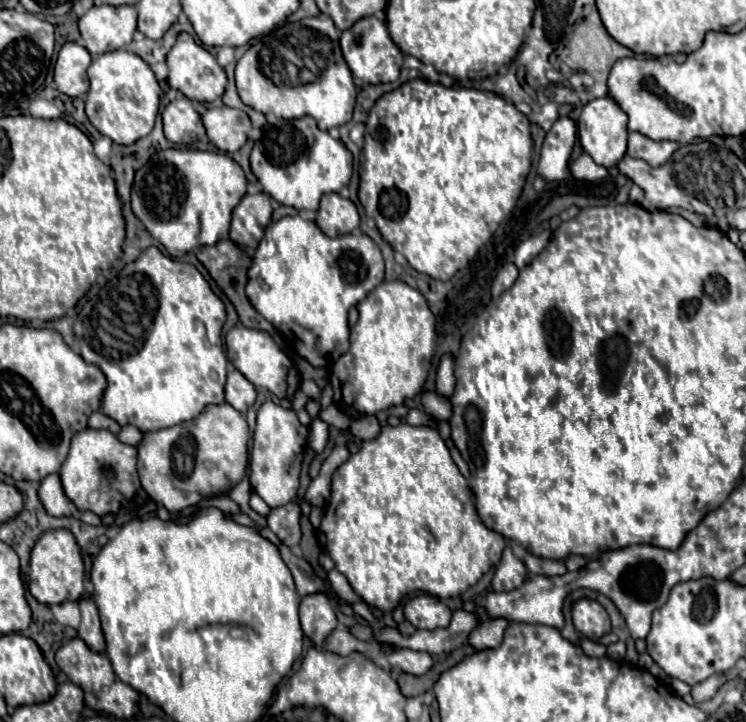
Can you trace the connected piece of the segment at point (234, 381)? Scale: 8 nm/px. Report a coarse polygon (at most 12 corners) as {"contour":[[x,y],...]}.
{"contour":[[236,369],[228,373],[226,401],[246,415],[256,387]]}

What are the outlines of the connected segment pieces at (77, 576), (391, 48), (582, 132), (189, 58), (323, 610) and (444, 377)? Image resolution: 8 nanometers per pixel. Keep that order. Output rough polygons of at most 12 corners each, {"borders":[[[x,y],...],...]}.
{"borders":[[[68,529],[44,531],[30,551],[38,603],[84,593],[80,547]],[[376,17],[342,31],[350,71],[364,83],[398,79],[404,55]],[[612,97],[584,105],[582,149],[602,167],[626,153],[628,117]],[[188,33],[166,55],[168,85],[210,103],[226,73]],[[326,595],[300,601],[304,635],[324,647],[336,629],[336,613]],[[444,355],[438,365],[436,391],[450,399],[454,391],[452,359]]]}

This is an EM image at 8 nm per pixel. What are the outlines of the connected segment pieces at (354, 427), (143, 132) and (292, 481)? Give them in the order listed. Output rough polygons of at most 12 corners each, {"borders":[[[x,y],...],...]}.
{"borders":[[[374,416],[354,420],[349,431],[356,439],[372,440],[380,432]],[[130,51],[92,61],[86,115],[132,145],[152,131],[160,87]],[[270,399],[252,433],[250,487],[296,499],[308,429]]]}

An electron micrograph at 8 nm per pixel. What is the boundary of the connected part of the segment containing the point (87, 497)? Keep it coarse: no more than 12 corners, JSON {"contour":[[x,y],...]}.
{"contour":[[110,431],[72,437],[58,475],[98,517],[140,493],[138,449]]}

